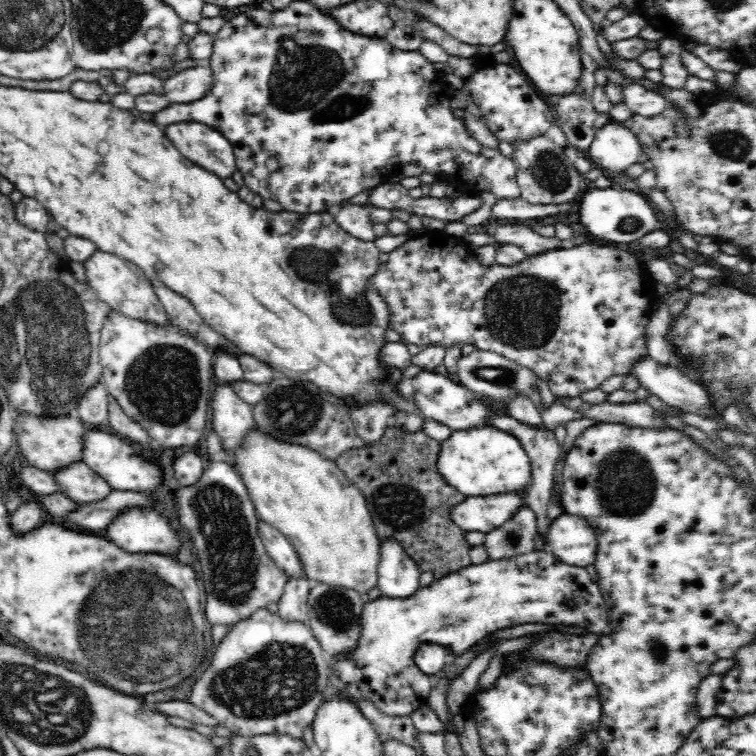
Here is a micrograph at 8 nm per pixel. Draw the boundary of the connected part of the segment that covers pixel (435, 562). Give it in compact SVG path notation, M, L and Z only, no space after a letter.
M396 424L386 428L382 436L384 438L380 440L380 444L374 444L374 446L364 444L360 448L346 450L336 460L336 466L340 468L340 472L364 492L364 498L368 502L368 510L372 514L380 542L388 542L388 540L398 542L408 552L408 556L422 568L422 572L428 572L428 570L434 572L434 580L444 578L448 572L460 572L464 566L468 568L472 564L468 552L474 546L466 542L466 532L460 526L456 526L456 522L452 520L452 508L460 506L468 496L454 490L454 486L450 486L438 474L436 458L440 454L440 442L434 438L428 438L424 432L410 434Z

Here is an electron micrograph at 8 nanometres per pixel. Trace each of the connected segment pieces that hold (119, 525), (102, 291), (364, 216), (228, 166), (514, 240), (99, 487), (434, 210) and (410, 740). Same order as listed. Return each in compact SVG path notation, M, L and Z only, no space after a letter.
M126 508L118 512L112 522L106 526L106 536L110 542L118 544L126 552L132 554L168 554L168 556L178 556L182 544L178 536L170 530L170 524L164 516L156 514L150 508Z
M96 250L88 260L84 260L84 270L86 270L86 278L88 278L86 284L92 286L94 292L98 294L98 298L102 302L106 302L112 310L118 310L124 316L134 318L134 320L154 322L154 324L160 324L160 326L170 324L170 320L166 318L166 312L164 312L156 292L154 292L152 280L144 274L144 270L134 266L134 262L120 258L116 254Z
M348 206L348 208L338 208L334 210L334 218L340 228L344 228L350 236L364 240L364 242L374 242L376 232L372 230L374 222L370 218L370 208L366 206Z
M180 122L170 124L166 134L188 160L214 172L222 180L238 170L234 146L218 130L198 122Z
M516 222L514 226L498 226L496 234L496 246L500 244L516 244L520 246L528 256L538 256L550 250L560 250L560 248L570 248L572 244L560 238L544 238L532 232L524 222Z
M72 462L56 470L52 478L58 486L58 494L64 494L78 504L104 500L112 492L112 486L96 476L84 462Z
M382 182L374 190L370 190L368 204L374 208L386 208L390 212L404 210L452 224L462 216L478 210L482 198L478 194L458 194L452 198L412 198L410 190L406 190L398 182Z
M356 700L356 706L374 724L382 742L386 742L388 738L396 738L408 746L414 746L422 754L422 748L416 744L416 740L412 736L416 732L416 726L410 716L404 716L404 718L402 716L388 716L380 708L376 708L370 700Z

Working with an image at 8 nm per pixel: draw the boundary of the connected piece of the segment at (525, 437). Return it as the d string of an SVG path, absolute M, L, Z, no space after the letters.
M498 414L498 416L490 416L490 418L486 418L484 420L484 426L486 428L496 428L496 430L502 430L504 434L510 434L510 436L514 436L516 440L520 440L520 444L524 446L524 450L526 450L526 456L528 456L528 460L530 460L530 464L532 464L532 476L530 476L530 492L528 492L528 496L526 496L526 506L534 512L534 518L536 518L536 530L538 530L538 538L544 542L544 550L546 552L550 552L550 546L548 546L548 532L550 532L550 526L552 526L552 522L554 520L550 520L550 516L548 516L548 506L550 506L550 498L552 498L552 492L550 492L550 488L552 488L552 474L554 474L554 466L556 466L556 462L558 462L558 444L556 444L556 438L554 438L554 434L556 432L548 432L546 428L542 428L542 430L532 430L532 428L526 428L524 424L520 426L514 418L508 418L506 414Z

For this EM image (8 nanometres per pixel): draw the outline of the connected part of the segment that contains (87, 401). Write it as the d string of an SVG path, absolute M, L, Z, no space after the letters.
M102 378L86 390L84 398L80 398L78 402L78 410L76 410L76 416L86 422L88 426L94 424L98 426L100 430L108 432L108 434L116 434L110 424L108 424L108 416L110 416L110 406L114 404L114 398L108 394L106 390L106 384L102 382Z

